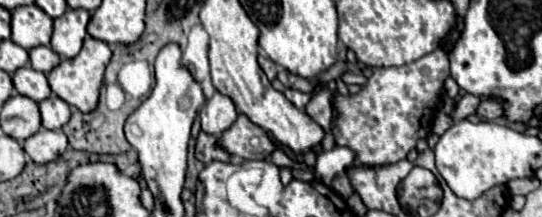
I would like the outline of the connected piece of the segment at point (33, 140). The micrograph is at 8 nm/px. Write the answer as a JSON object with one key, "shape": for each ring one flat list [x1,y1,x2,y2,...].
{"shape":[[40,129,24,143,24,151,30,155,34,163,54,161,66,151,66,147,68,147,66,135,62,131,50,131,50,129]]}

